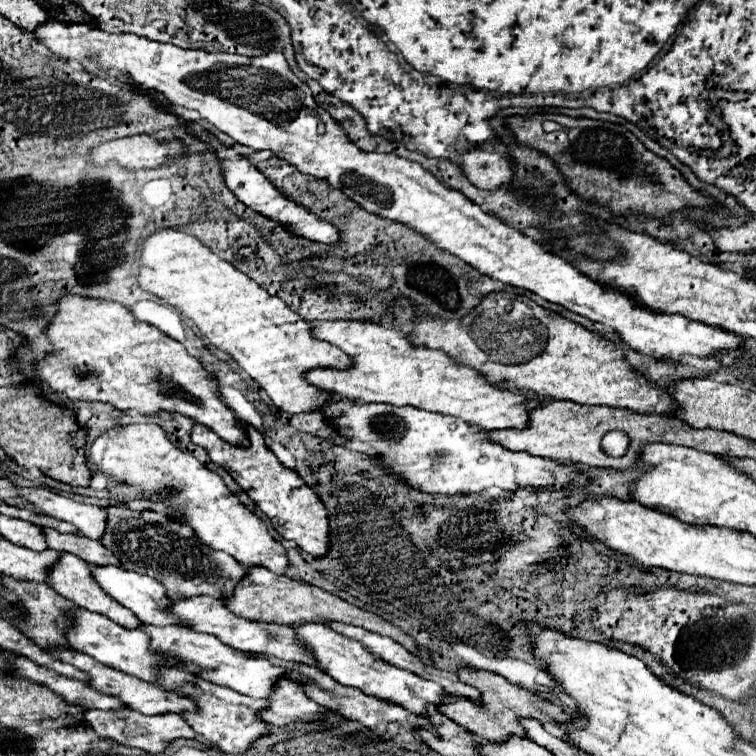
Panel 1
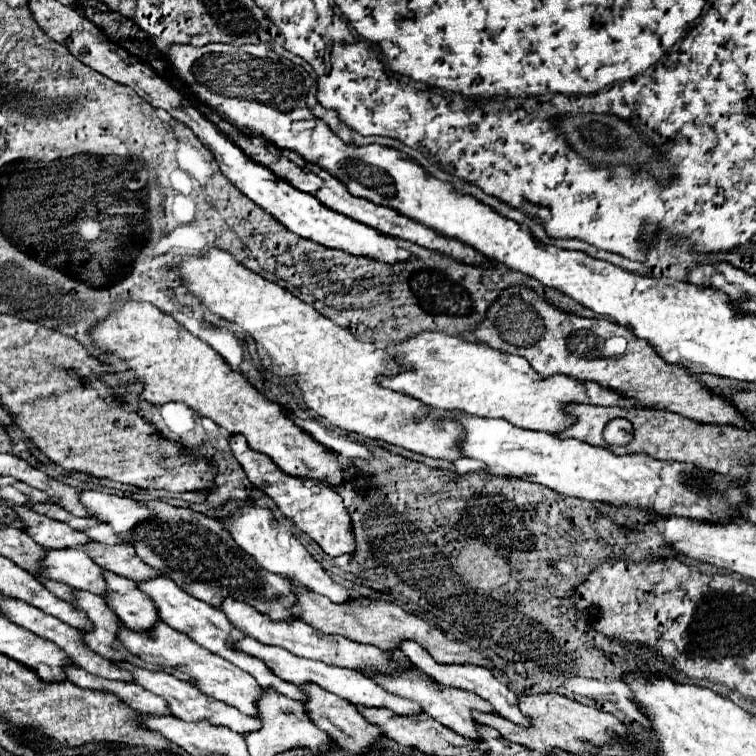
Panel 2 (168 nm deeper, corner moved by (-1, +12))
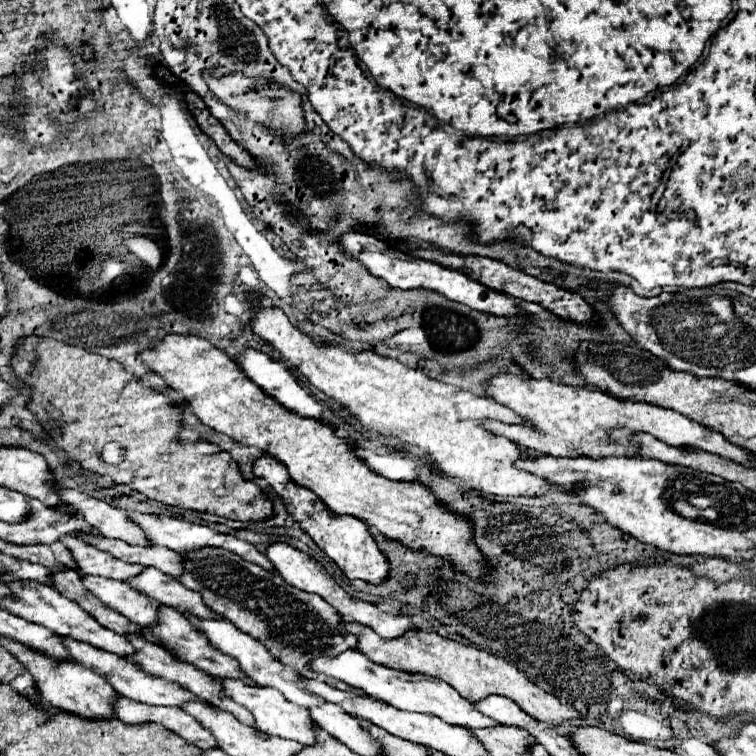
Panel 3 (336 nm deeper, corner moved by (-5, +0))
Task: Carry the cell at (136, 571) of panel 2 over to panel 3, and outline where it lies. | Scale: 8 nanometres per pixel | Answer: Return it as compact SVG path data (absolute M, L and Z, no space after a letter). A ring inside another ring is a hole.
M146 568L142 574L128 580L128 584L144 592L146 596L158 600L160 604L170 604L178 612L194 612L194 616L202 620L208 620L208 616L218 616L216 612L206 608L198 592L184 588L176 578L156 568Z

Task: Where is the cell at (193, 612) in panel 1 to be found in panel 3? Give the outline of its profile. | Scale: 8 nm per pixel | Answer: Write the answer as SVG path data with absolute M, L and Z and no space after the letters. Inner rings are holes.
M348 650L336 658L328 658L328 656L316 658L312 662L312 670L318 674L324 674L324 676L342 680L342 682L350 684L352 688L360 688L368 696L388 702L398 710L432 714L452 726L464 726L464 728L472 728L472 730L494 726L494 720L490 720L488 716L478 712L468 700L458 696L458 692L452 686L448 686L446 682L442 682L438 678L422 676L422 674L408 674L408 672L396 672L392 668L384 668L380 664L374 664L368 656L362 656L362 652L358 652L358 650Z

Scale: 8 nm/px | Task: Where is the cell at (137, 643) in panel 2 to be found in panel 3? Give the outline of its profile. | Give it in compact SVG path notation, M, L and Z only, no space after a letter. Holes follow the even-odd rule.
M218 678L218 680L222 682L226 694L228 694L234 702L246 706L246 708L254 714L256 724L258 724L258 728L260 728L262 732L274 734L274 736L280 736L280 738L288 738L288 740L296 740L296 742L306 744L306 746L314 744L314 740L316 740L316 736L314 736L316 724L314 724L314 720L310 720L308 708L302 708L302 706L298 706L298 704L290 704L288 700L284 700L282 692L278 692L278 690L274 690L274 688L246 686L246 684L240 682L240 680L222 680L222 678Z

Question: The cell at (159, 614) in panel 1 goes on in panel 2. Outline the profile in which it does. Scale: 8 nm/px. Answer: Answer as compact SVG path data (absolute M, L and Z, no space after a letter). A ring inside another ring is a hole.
M156 576L154 580L136 582L136 586L138 586L138 590L142 590L144 594L150 596L150 600L154 602L154 606L156 606L156 610L158 610L158 618L160 618L162 622L170 624L170 626L172 626L174 630L178 630L178 632L188 634L188 636L190 636L194 642L198 642L200 646L208 648L210 652L214 652L214 654L218 654L218 656L230 660L232 664L236 664L236 666L242 668L244 672L252 674L252 676L258 680L258 684L260 684L262 688L268 688L268 686L270 686L270 688L282 692L284 696L288 696L288 698L292 698L292 700L304 700L304 692L302 692L296 684L284 682L284 680L280 680L278 676L274 676L274 674L266 668L266 664L262 664L258 658L252 658L252 656L248 656L248 654L236 652L236 650L232 650L232 648L226 646L228 640L240 640L242 634L226 620L226 616L224 616L222 610L218 610L218 608L214 608L214 606L210 606L210 604L206 604L206 602L202 602L202 600L198 600L198 598L186 594L186 592L184 592L182 588L178 588L178 586L174 584L174 580L170 580L168 576Z

